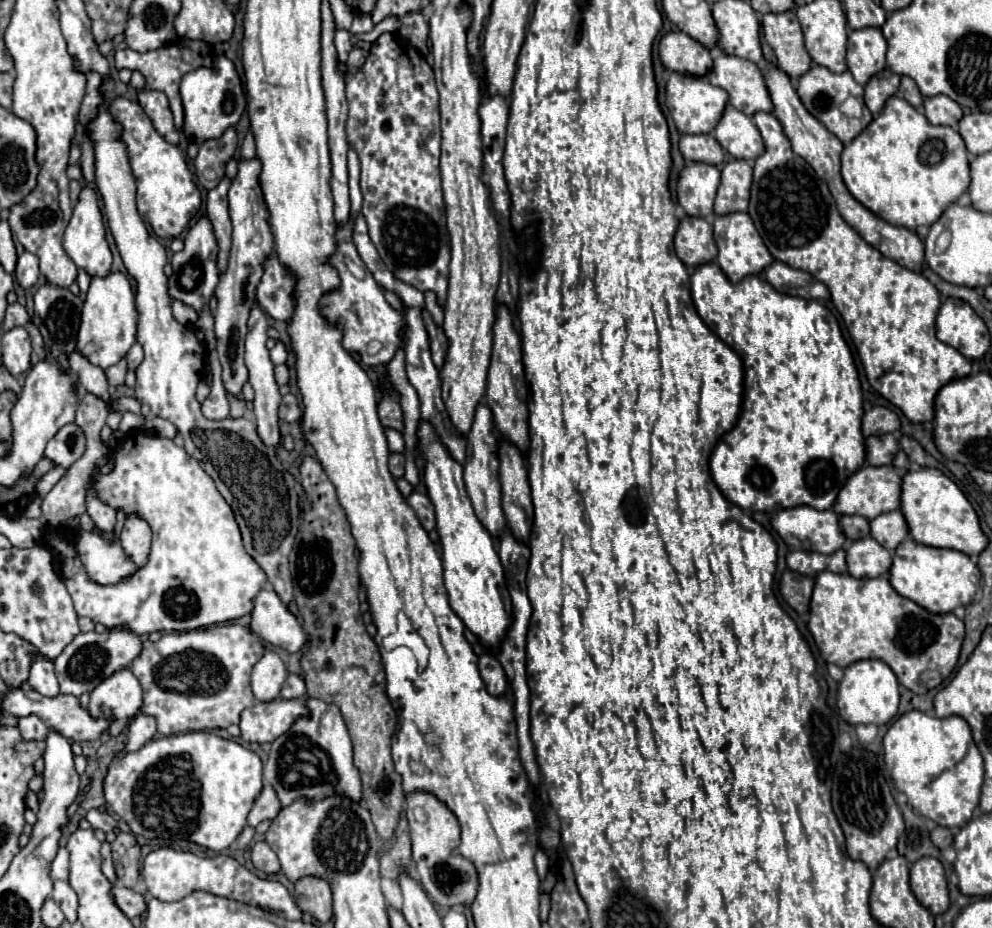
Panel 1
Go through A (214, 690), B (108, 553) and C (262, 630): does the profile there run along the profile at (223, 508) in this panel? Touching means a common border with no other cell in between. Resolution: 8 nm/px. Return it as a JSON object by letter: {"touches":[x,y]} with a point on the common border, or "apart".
{"A":{"touches":[197,628]},"B":{"touches":[88,574]},"C":{"touches":[254,598]}}

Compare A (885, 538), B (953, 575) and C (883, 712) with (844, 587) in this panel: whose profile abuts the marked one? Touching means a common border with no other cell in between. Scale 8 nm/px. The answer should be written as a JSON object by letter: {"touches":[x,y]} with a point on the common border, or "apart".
{"A":"apart","B":{"touches":[914,601]},"C":{"touches":[882,661]}}

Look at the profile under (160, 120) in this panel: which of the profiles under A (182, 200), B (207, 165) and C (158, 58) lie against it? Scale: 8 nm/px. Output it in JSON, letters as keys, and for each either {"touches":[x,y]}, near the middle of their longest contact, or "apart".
{"A":{"touches":[154,126]},"B":"apart","C":{"touches":[167,104]}}

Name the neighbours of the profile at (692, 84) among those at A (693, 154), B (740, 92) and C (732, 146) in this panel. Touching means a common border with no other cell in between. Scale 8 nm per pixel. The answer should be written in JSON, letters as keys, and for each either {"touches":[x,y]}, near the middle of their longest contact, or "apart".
{"A":{"touches":[696,133]},"B":{"touches":[719,88]},"C":{"touches":[720,119]}}

